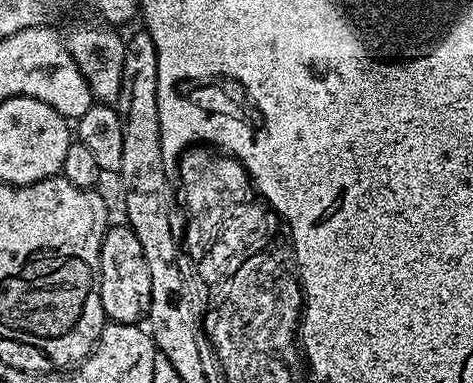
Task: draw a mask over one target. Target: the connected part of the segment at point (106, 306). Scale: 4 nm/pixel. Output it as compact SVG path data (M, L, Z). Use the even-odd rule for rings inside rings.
M129 226L122 228L107 227L100 246L100 298L105 315L115 324L133 324L141 321L149 313L152 298L152 278L148 274L148 262L144 262L144 250Z

